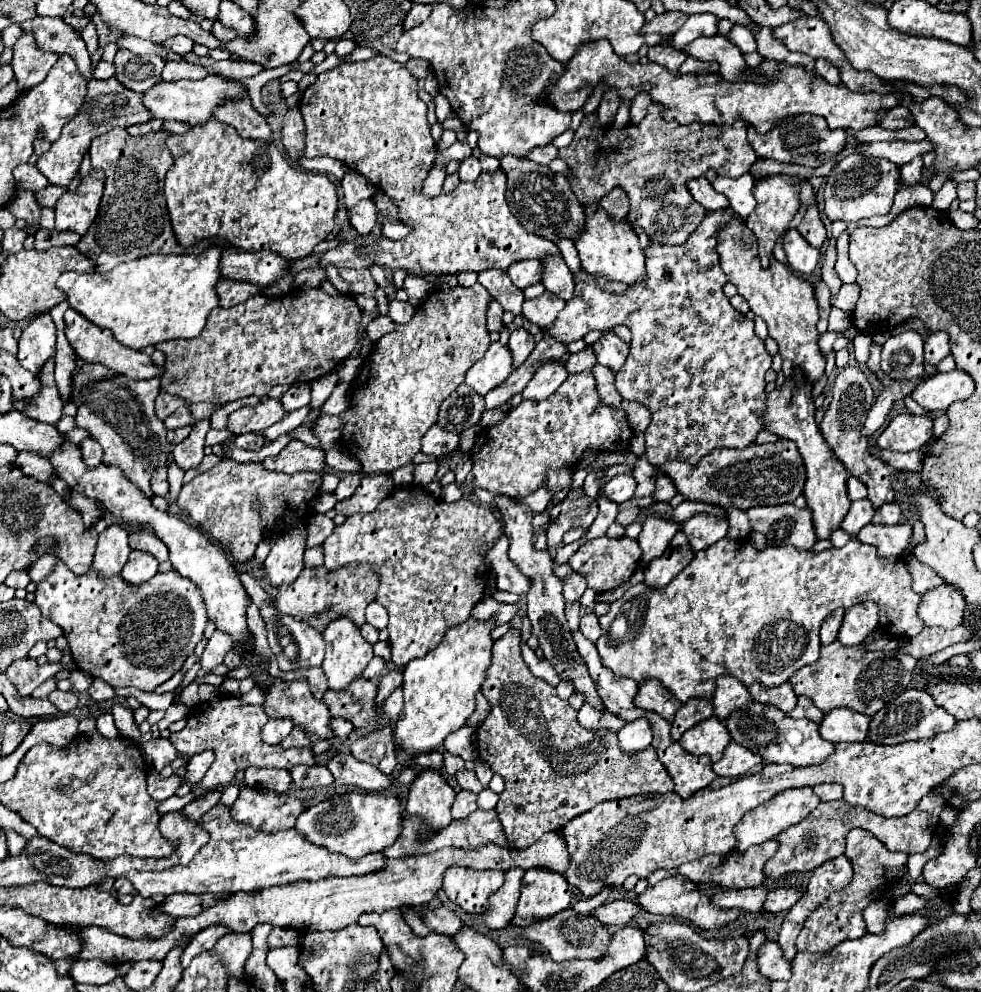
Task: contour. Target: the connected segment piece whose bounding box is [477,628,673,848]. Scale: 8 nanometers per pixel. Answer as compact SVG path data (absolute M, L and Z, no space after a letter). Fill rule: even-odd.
M517 628L509 630L503 638L493 644L493 662L487 672L487 680L481 688L483 696L489 700L491 712L477 728L477 752L483 762L491 766L491 770L505 780L505 790L497 802L497 814L509 836L517 848L529 848L537 842L545 832L557 832L565 826L567 820L595 808L607 800L621 800L635 794L667 794L673 792L673 780L669 772L659 762L657 752L649 746L643 752L635 752L627 756L621 752L617 744L617 732L589 732L577 724L577 710L569 704L569 700L561 700L551 684L541 678L535 678L527 668L521 656L521 634Z

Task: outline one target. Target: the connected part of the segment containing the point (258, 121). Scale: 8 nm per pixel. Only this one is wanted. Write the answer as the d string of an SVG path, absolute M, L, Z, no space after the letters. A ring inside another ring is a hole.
M251 98L245 100L229 100L229 104L221 104L213 118L233 126L241 138L253 140L271 140L271 128L267 120L251 106Z

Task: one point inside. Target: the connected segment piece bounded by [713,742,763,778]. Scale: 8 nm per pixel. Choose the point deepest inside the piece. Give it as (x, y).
(737, 760)

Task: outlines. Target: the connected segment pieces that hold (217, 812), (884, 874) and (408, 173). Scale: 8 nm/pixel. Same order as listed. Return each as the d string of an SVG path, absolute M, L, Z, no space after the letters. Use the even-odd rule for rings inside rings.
M223 805L213 807L201 818L201 826L211 834L211 838L187 866L179 864L179 866L171 866L161 872L127 872L117 880L117 884L121 884L123 880L129 880L133 884L133 888L137 890L137 894L141 894L145 898L149 898L153 894L175 894L175 892L189 892L189 894L205 894L205 892L223 894L223 892L239 892L239 890L253 892L253 890L261 890L261 888L269 888L269 886L293 884L297 880L321 880L327 876L365 876L369 872L383 870L385 860L387 860L383 852L369 852L357 860L351 860L341 854L333 854L327 848L309 842L305 836L295 832L295 828L273 832L273 834L253 830L249 824L241 824L241 822L233 820L229 806L227 808Z
M853 828L847 834L847 850L845 856L853 866L853 880L843 890L829 896L823 904L815 908L815 912L805 920L805 928L797 938L799 952L829 952L833 946L841 944L843 940L861 938L867 934L867 926L863 920L863 910L881 896L875 896L879 890L891 888L899 876L899 870L907 864L907 854L903 852L889 852L871 832L861 828Z
M377 54L371 60L361 62L345 62L317 76L317 80L301 94L301 112L305 118L307 140L305 140L305 156L329 156L343 162L347 168L357 170L363 176L371 176L373 184L383 190L399 208L399 220L411 226L411 232L403 240L389 240L385 236L359 236L353 242L343 242L337 248L329 250L321 258L321 266L335 264L337 268L371 268L373 264L405 270L411 276L445 276L445 274L461 274L461 272L483 272L491 268L507 270L517 260L527 258L545 258L545 254L559 254L559 248L541 236L531 236L525 232L521 224L511 216L509 206L505 202L505 172L489 172L481 174L474 182L461 182L453 192L441 192L435 198L423 194L423 182L427 180L429 170L433 168L437 156L437 144L429 134L427 122L427 104L417 98L419 86L417 78L405 68L383 54Z

